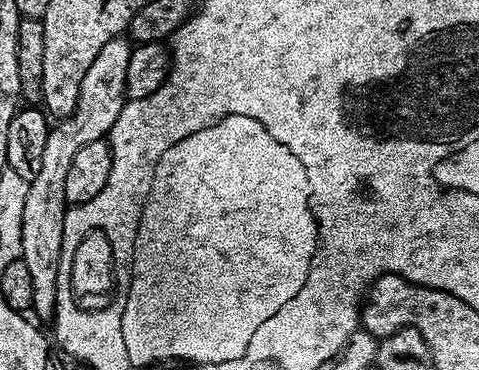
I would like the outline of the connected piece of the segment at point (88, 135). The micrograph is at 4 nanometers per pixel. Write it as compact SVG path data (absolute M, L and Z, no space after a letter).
M120 37L111 39L102 47L101 53L97 53L93 65L89 65L89 70L81 81L81 94L77 97L73 113L58 120L51 127L49 137L45 141L41 169L37 177L33 177L33 181L29 183L25 210L21 216L21 253L33 281L31 311L36 320L51 321L55 317L61 241L69 206L65 197L65 177L69 173L69 165L73 165L73 156L84 145L89 145L89 141L110 136L117 117L121 117L121 109L128 100L125 69L129 69L131 48L132 44L126 38Z

